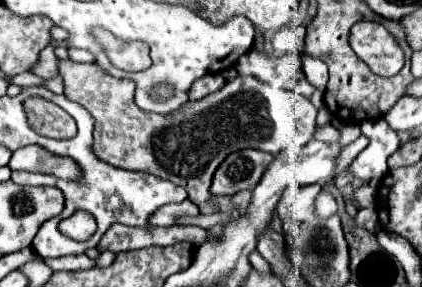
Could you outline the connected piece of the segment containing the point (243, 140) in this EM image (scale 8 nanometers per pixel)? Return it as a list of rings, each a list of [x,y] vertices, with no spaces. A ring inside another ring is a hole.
[[[60,60],[60,74],[68,100],[82,104],[94,118],[92,152],[96,158],[110,166],[148,172],[186,188],[200,214],[214,214],[220,208],[210,194],[210,182],[230,152],[258,148],[278,154],[286,143],[287,149],[304,147],[314,138],[316,108],[312,102],[286,88],[260,84],[252,76],[238,76],[226,82],[222,90],[202,100],[186,102],[172,114],[154,114],[136,106],[132,80],[118,80],[98,64]]]

